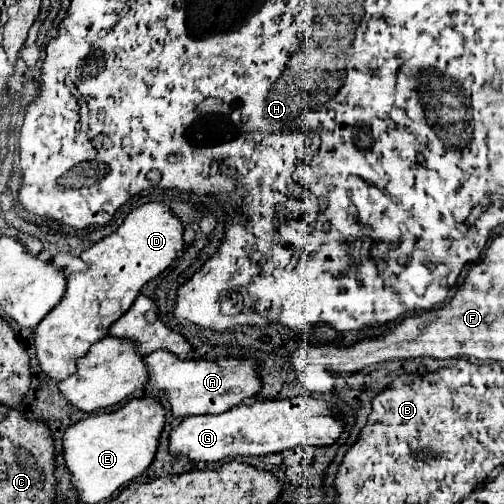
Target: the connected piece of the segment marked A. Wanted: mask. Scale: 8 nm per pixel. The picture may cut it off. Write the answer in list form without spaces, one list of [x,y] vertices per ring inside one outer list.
[[[158,350],[144,356],[148,368],[148,384],[152,390],[160,390],[168,396],[174,416],[192,416],[192,414],[220,414],[226,412],[244,400],[252,398],[260,390],[260,380],[256,374],[254,360],[236,360],[226,358],[218,362],[206,360],[178,360],[172,352]]]

